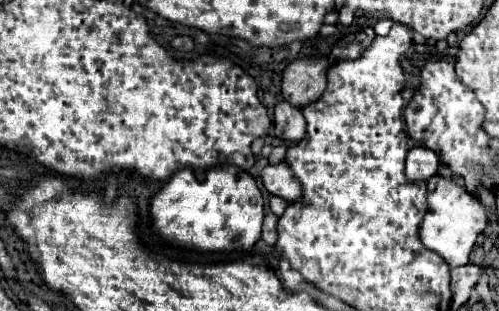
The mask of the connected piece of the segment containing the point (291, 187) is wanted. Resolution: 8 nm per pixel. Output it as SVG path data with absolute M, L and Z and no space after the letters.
M283 163L265 167L261 177L263 177L263 185L269 193L279 195L287 201L295 201L295 197L301 193L299 181L295 181L295 177L291 177L291 171Z

